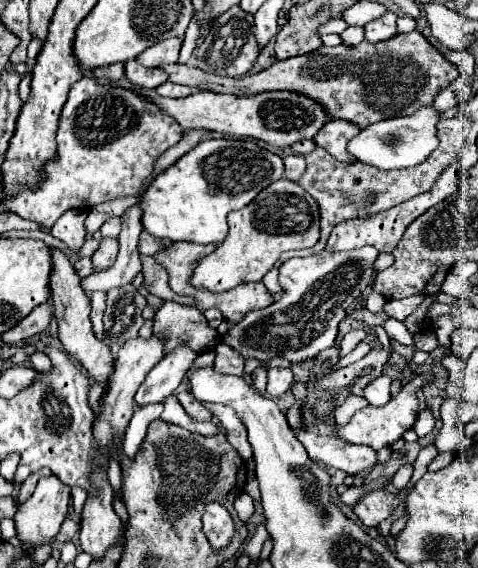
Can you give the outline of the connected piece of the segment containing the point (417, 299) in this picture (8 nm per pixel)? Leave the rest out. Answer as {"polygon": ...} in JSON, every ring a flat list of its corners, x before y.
{"polygon":[[416,294,416,296,402,298,402,300,388,300,384,308,386,308,386,314,388,314,388,316,404,321,424,300,426,300,424,294]]}

